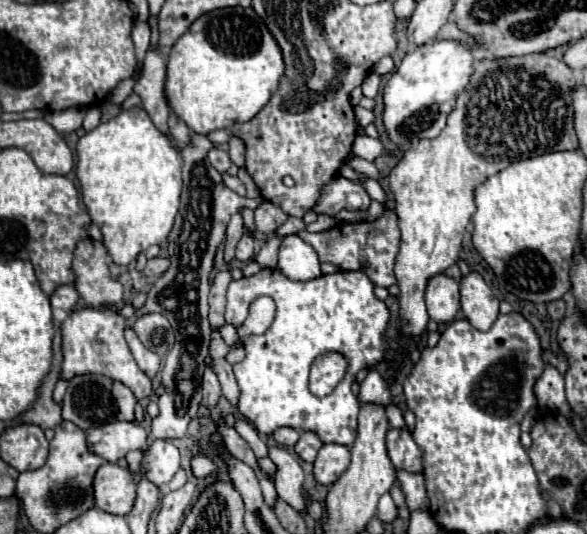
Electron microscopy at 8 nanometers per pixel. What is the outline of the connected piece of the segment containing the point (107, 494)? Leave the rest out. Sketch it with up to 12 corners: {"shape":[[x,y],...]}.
{"shape":[[104,463],[94,475],[94,505],[126,515],[136,483],[128,469]]}

